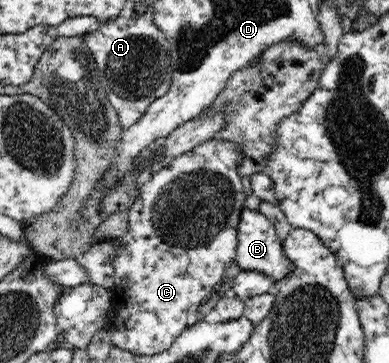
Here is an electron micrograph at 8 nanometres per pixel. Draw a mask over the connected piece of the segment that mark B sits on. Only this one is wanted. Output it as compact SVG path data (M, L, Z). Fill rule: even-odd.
M244 208L237 225L236 259L241 271L256 271L268 275L275 283L284 280L294 271L293 261L283 252L282 240L275 225L259 210Z

